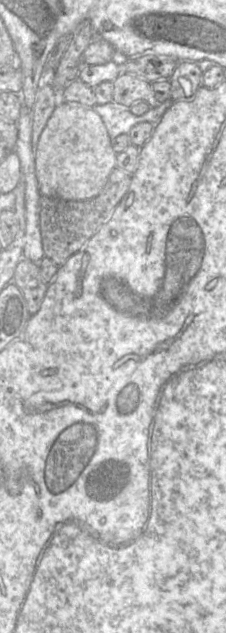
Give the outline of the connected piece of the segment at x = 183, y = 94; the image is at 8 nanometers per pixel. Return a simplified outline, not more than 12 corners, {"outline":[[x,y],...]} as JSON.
{"outline":[[181,61],[169,78],[173,103],[195,96],[203,72],[194,61]]}

